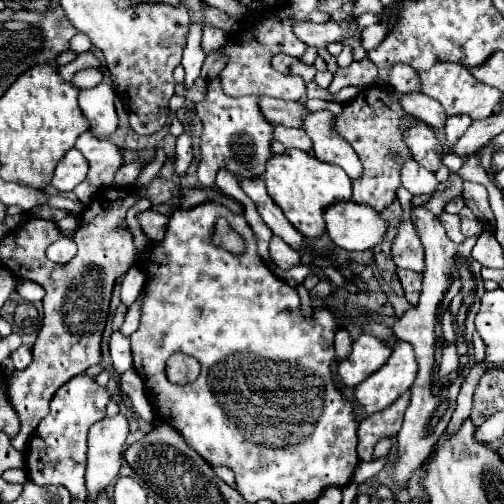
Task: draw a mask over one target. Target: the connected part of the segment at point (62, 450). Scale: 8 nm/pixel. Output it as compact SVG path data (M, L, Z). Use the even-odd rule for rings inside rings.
M77 375L67 381L51 399L49 415L39 423L35 437L41 439L41 451L29 455L25 465L27 477L37 485L63 485L77 499L87 497L85 489L85 467L87 467L87 433L89 427L105 417L105 407L111 399L107 387L95 383L95 377ZM37 457L37 461L35 461Z

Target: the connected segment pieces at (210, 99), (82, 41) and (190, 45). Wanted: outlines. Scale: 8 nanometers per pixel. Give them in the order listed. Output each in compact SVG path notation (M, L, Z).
M219 77L207 81L207 97L199 103L199 119L203 123L199 135L199 157L197 177L203 187L213 185L213 177L219 169L227 169L241 179L263 177L265 165L271 159L273 125L259 113L259 97L231 99L223 93Z
M77 33L71 39L71 51L83 53L83 51L89 51L89 49L91 49L91 41L87 41L87 37L83 37L83 33Z
M199 21L191 23L189 35L187 35L187 47L185 47L185 53L183 53L183 63L181 63L185 73L187 73L185 87L191 87L193 81L199 77L201 65L207 57L207 53L201 47L201 33L203 33L203 23L199 23Z

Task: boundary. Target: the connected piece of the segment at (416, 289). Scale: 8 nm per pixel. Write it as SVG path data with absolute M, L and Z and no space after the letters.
M397 269L397 275L399 275L399 281L401 281L401 285L403 285L405 299L407 299L411 305L417 305L417 303L419 303L419 293L421 293L421 281L423 281L421 273Z

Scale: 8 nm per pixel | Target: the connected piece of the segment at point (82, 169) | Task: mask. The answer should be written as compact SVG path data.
M69 149L55 169L51 187L61 193L73 191L81 181L87 179L87 171L89 171L87 159L83 159L83 155L77 149Z

